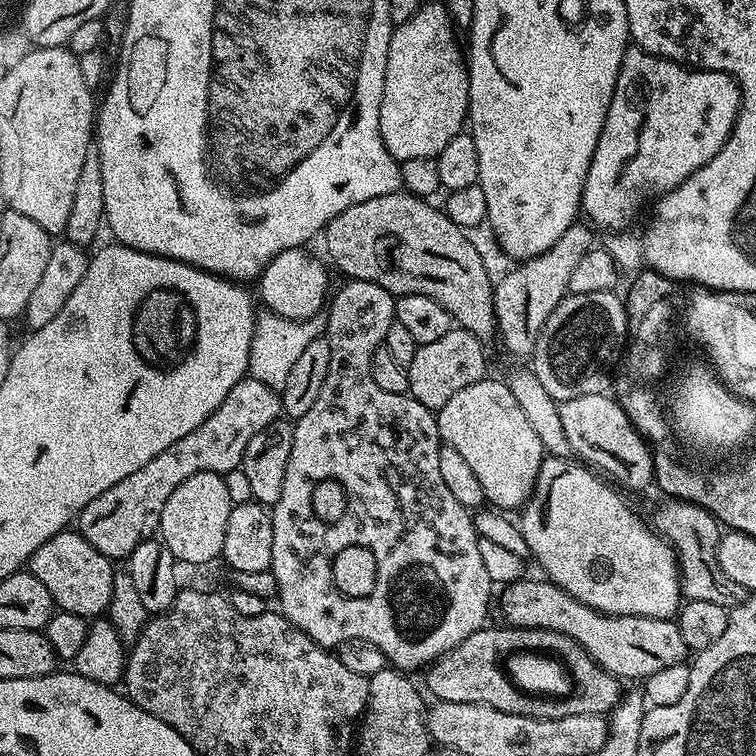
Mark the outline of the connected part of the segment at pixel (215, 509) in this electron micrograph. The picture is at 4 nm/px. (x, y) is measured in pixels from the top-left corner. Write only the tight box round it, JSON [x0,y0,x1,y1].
[158,472,233,565]

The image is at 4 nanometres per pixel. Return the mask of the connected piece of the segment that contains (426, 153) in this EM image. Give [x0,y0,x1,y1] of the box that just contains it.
[380,2,468,161]

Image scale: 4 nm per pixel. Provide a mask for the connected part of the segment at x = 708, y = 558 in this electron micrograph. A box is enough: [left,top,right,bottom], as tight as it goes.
[650,500,750,610]

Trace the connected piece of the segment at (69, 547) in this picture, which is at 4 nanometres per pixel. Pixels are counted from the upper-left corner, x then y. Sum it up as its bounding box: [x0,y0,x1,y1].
[26,530,114,618]

